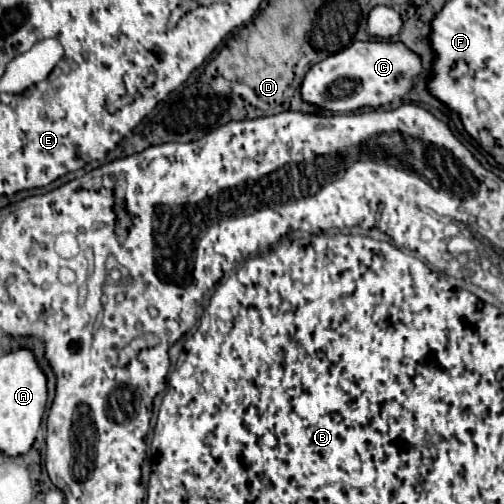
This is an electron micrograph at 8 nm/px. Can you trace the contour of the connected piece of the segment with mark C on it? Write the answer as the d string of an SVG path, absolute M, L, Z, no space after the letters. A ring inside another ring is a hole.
M367 40L353 42L349 48L317 62L305 76L301 96L321 110L353 112L365 104L391 104L413 90L417 76L423 72L421 56L403 42Z

